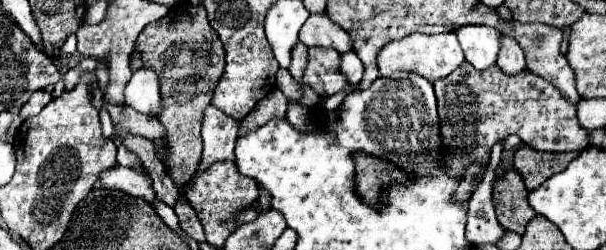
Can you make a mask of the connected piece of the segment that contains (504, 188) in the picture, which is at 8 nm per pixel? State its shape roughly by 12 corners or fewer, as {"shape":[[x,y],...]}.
{"shape":[[516,169],[494,181],[496,217],[524,233],[536,215]]}

